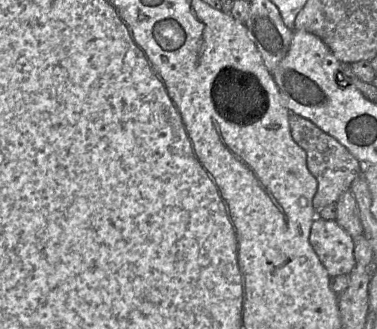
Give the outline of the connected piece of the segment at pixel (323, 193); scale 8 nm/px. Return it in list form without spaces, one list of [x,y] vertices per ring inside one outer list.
[[[290,113],[289,124],[294,141],[306,152],[307,167],[317,181],[318,187],[313,198],[313,207],[318,213],[329,204],[335,204],[360,174],[360,162],[334,137],[322,131],[310,120]]]

